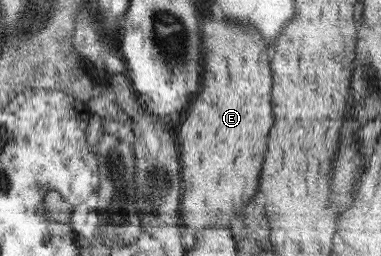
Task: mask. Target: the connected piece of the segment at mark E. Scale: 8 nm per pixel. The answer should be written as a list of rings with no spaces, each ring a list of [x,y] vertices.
[[[204,18],[202,22],[202,42],[204,42],[204,76],[202,76],[202,88],[200,92],[191,98],[188,105],[188,114],[174,128],[177,144],[179,146],[179,160],[181,161],[181,206],[182,210],[182,230],[184,233],[191,233],[195,240],[199,237],[201,230],[212,227],[222,227],[230,231],[231,222],[234,220],[235,212],[241,209],[254,195],[258,192],[259,182],[261,180],[261,172],[263,160],[267,151],[268,133],[274,125],[273,104],[271,99],[271,90],[273,85],[273,74],[269,63],[268,45],[264,42],[264,38],[260,38],[260,34],[256,34],[256,30],[252,26],[244,26],[244,24],[230,24],[225,18]]]

